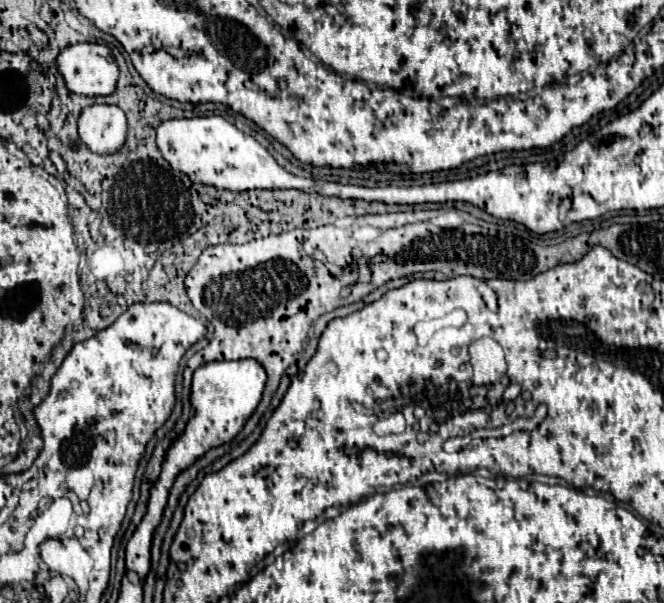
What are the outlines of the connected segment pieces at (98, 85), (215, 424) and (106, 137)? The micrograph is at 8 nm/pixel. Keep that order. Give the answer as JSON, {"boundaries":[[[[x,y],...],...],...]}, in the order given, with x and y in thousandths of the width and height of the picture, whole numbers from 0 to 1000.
{"boundaries":[[[[111,73],[90,86],[87,93],[90,123],[99,133],[99,146],[120,159],[163,159],[175,149],[178,106],[160,73]]],[[[367,594],[355,600],[319,600],[307,604],[292,617],[289,630],[289,673],[295,687],[286,693],[277,720],[256,740],[250,763],[244,769],[244,786],[238,799],[226,813],[226,829],[223,829],[223,849],[217,852],[211,872],[199,886],[193,905],[190,905],[190,945],[208,949],[211,962],[226,945],[226,902],[229,902],[229,886],[238,876],[244,862],[244,849],[250,842],[253,816],[265,796],[265,789],[289,773],[301,756],[307,756],[316,743],[334,740],[355,726],[355,720],[367,710],[370,697],[380,690],[386,673],[392,670],[395,647],[401,637],[401,617],[398,607],[389,597]]],[[[133,176],[120,189],[117,222],[139,252],[172,255],[187,242],[193,226],[190,192],[178,176]]]]}

